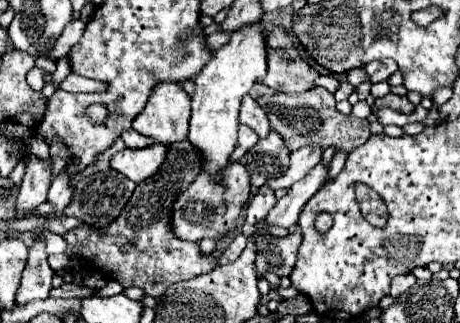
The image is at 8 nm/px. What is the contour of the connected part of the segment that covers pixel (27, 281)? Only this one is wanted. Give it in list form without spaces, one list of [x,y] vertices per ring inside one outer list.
[[[32,246],[26,262],[26,270],[22,274],[22,284],[18,288],[18,306],[26,306],[30,300],[46,300],[52,290],[52,268],[48,266],[48,254],[42,246]]]

